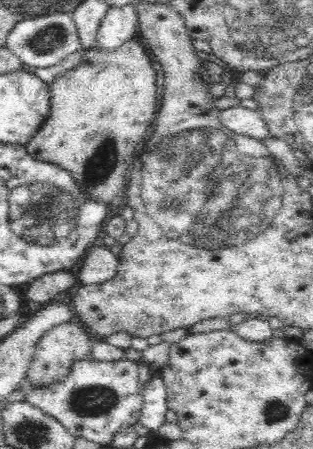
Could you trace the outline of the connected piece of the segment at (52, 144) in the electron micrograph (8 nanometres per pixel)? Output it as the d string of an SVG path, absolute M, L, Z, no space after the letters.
M136 38L114 51L94 46L78 66L50 84L50 115L25 146L27 153L67 170L84 199L111 205L122 198L126 170L136 160L132 157L136 146L157 117L156 77L150 58Z

